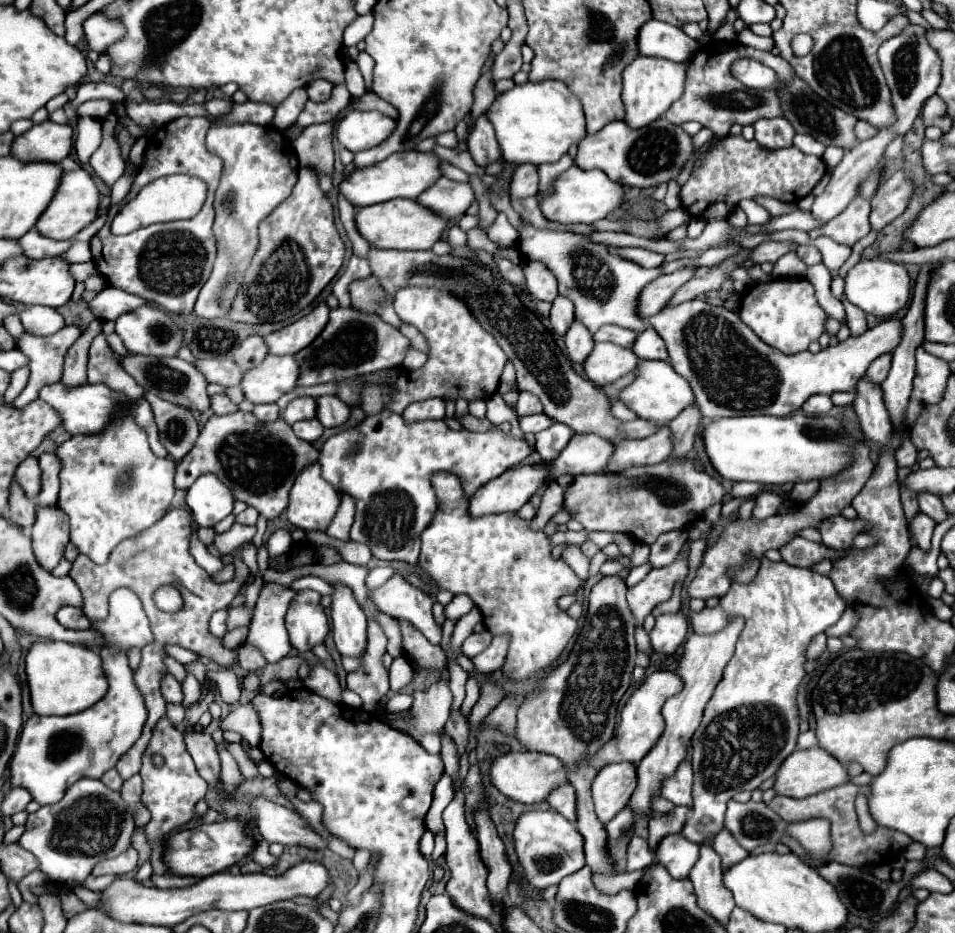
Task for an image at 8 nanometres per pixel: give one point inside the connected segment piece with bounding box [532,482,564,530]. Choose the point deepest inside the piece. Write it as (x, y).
(552, 500)

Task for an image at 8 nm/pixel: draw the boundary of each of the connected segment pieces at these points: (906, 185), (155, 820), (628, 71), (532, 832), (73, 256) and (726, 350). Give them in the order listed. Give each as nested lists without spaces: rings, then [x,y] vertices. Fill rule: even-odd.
[[[902,170],[892,174],[892,178],[888,178],[872,196],[870,228],[874,232],[880,232],[886,224],[898,218],[908,206],[912,192],[914,192],[914,186]]]
[[[162,716],[158,720],[158,724],[154,726],[152,738],[144,750],[142,756],[142,804],[150,810],[152,820],[144,826],[146,830],[146,840],[152,846],[152,866],[154,866],[154,874],[168,874],[166,864],[162,862],[162,854],[166,848],[166,838],[178,830],[180,826],[184,826],[186,822],[192,820],[194,816],[194,806],[198,800],[202,800],[208,792],[208,784],[204,778],[200,778],[200,774],[196,772],[194,760],[190,758],[186,744],[182,742],[182,732],[176,730],[172,726],[172,722],[168,720],[168,716]],[[160,752],[164,756],[164,764],[160,768],[156,768],[152,764],[152,754]]]
[[[638,56],[634,58],[622,72],[622,100],[626,106],[626,118],[632,126],[646,126],[654,122],[654,118],[660,118],[668,106],[682,96],[684,90],[684,76],[686,76],[686,64],[676,64],[664,58],[646,58]]]
[[[530,812],[522,814],[518,826],[514,828],[514,846],[522,868],[526,870],[526,880],[534,888],[548,888],[558,884],[564,876],[578,872],[586,866],[584,862],[584,840],[572,822],[562,818],[558,812]]]
[[[74,242],[69,250],[62,255],[62,258],[69,263],[84,263],[92,260],[89,242]]]
[[[700,298],[674,308],[664,308],[648,318],[648,322],[666,342],[672,368],[692,386],[702,416],[710,420],[756,414],[786,418],[814,394],[832,396],[834,392],[850,392],[866,374],[872,360],[894,352],[904,332],[902,320],[888,318],[874,328],[868,328],[862,336],[850,336],[818,354],[806,350],[788,356],[764,344],[740,320],[738,312],[726,310],[724,306],[712,306]]]

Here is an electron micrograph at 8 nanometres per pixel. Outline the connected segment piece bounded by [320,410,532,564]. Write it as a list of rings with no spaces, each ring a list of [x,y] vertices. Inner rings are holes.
[[[384,410],[328,438],[320,448],[320,464],[322,476],[340,494],[350,494],[356,500],[356,520],[350,538],[366,544],[380,560],[416,564],[420,556],[420,534],[436,510],[434,490],[430,486],[436,470],[456,474],[466,496],[472,496],[480,486],[520,464],[531,452],[524,438],[512,436],[510,424],[492,426],[486,432],[456,432],[442,420],[408,424],[402,414]],[[352,444],[360,444],[360,450],[350,452]]]

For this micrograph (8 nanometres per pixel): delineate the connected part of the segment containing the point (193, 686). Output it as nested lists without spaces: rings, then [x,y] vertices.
[[[186,674],[184,682],[182,682],[182,692],[184,692],[182,706],[190,706],[190,704],[194,704],[194,702],[200,700],[200,696],[202,696],[202,686],[198,684],[198,680],[196,680],[192,674]]]

